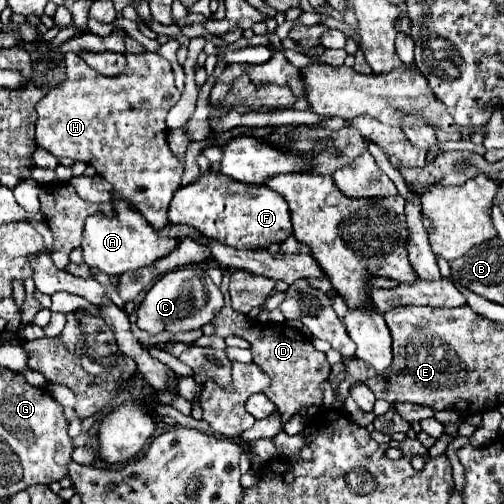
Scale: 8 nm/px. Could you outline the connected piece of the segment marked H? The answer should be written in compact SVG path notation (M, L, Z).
M66 52L64 68L66 80L56 84L46 98L36 104L38 120L36 120L36 144L56 158L72 158L82 160L96 168L96 174L114 186L112 200L124 200L132 204L154 228L162 228L168 224L168 214L164 214L164 204L168 204L174 192L180 188L180 176L184 166L176 160L166 142L166 114L180 100L180 92L174 86L172 66L166 58L154 52L142 54L126 54L128 66L120 76L102 76L94 72L78 54Z

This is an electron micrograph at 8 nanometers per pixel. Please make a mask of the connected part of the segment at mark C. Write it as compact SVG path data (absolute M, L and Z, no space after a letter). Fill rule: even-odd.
M180 268L176 272L164 274L144 296L136 314L138 314L138 328L158 334L162 330L180 332L180 330L194 330L208 324L216 312L222 308L224 298L220 288L210 280L206 270L200 268Z

